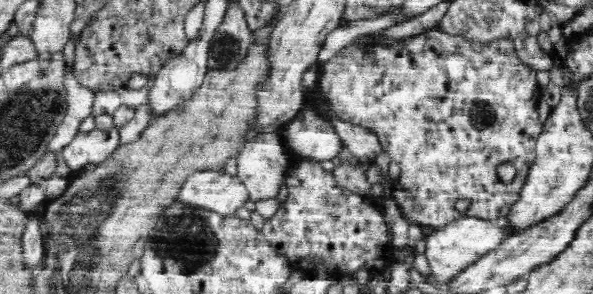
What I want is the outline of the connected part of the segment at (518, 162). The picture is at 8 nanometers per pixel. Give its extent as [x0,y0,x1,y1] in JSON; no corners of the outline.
[317,24,543,229]

